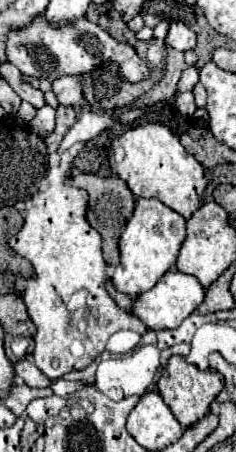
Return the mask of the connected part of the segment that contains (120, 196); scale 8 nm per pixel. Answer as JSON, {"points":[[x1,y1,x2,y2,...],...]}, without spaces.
{"points":[[78,174,78,176,74,176,70,180,70,184,88,190,88,194,90,194,88,204,90,206,88,206,86,218,102,234,102,250,104,250,106,262,112,264,112,266,118,266,118,236,122,234,122,228,126,228,128,218,134,214,134,200,136,200,136,196,116,176,102,178,98,174]]}

